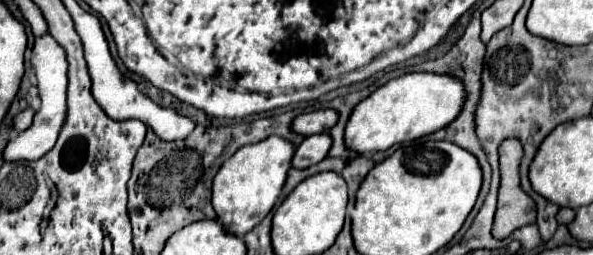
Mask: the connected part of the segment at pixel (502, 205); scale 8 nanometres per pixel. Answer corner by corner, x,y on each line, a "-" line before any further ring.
505,139
499,147
499,155
501,187
493,223
493,237
507,239
515,229
535,223
537,207
535,201
519,185
519,165
523,157
521,143
517,139

